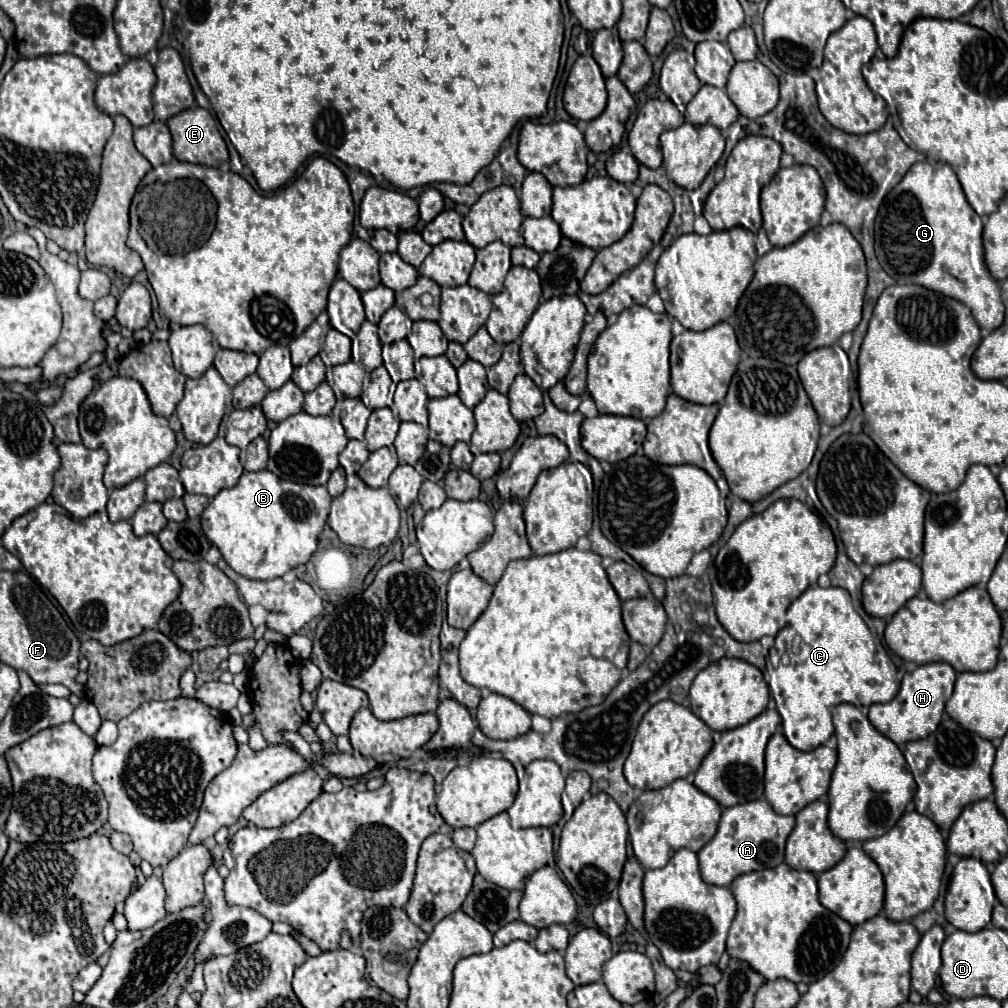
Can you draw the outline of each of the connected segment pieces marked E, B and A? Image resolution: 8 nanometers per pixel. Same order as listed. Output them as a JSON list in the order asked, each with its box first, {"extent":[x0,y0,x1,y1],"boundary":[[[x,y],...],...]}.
[{"extent":[168,107,228,167],"boundary":[[[194,107],[180,111],[168,119],[168,129],[174,141],[174,157],[178,161],[220,167],[228,161],[226,143],[216,127],[214,117],[202,109]]]},{"extent":[202,469,332,579],"boundary":[[[268,469],[248,473],[244,471],[238,483],[230,489],[222,489],[202,513],[202,529],[212,545],[216,545],[224,561],[240,575],[248,579],[276,579],[290,569],[306,563],[318,547],[320,533],[326,525],[332,497],[328,489],[318,485],[300,485],[294,481],[278,479]]]},{"extent":[698,801,794,885],"boundary":[[[748,801],[722,811],[716,835],[698,851],[702,879],[710,885],[730,885],[738,875],[778,867],[784,861],[784,845],[794,829],[792,815],[778,815],[768,801]]]}]

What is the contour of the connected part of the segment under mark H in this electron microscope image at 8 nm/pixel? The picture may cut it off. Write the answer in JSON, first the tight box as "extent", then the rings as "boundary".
{"extent":[868,663,956,745],"boundary":[[[926,663],[926,665],[918,665],[914,671],[906,673],[904,679],[902,679],[902,685],[900,685],[900,691],[898,691],[898,701],[900,703],[894,697],[888,703],[872,705],[870,711],[868,711],[868,719],[870,719],[870,723],[884,737],[890,737],[898,745],[900,743],[908,743],[908,741],[926,739],[932,731],[936,731],[936,727],[942,721],[944,703],[952,695],[954,681],[956,681],[956,671],[948,663]]]}

